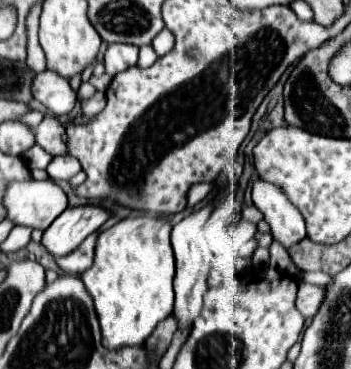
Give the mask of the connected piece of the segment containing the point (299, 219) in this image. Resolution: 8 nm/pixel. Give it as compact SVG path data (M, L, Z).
M255 179L253 181L253 203L265 215L265 221L271 225L273 237L289 249L305 237L305 221L303 215L293 209L287 195L275 183Z

